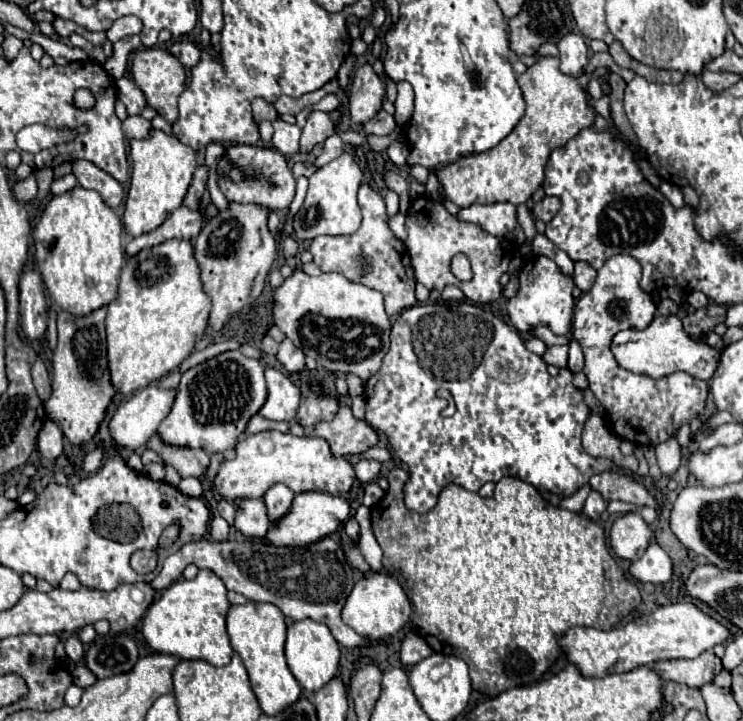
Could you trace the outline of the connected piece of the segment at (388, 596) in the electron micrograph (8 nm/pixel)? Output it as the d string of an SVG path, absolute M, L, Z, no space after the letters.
M369 571L355 583L351 595L345 601L341 617L359 635L379 641L379 639L387 639L403 629L403 625L411 617L411 601L393 575L389 575L387 571Z

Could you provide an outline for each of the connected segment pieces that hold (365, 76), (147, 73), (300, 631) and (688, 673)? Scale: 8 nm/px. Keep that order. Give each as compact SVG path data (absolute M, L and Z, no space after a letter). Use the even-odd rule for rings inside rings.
M363 65L355 71L349 85L349 115L353 123L369 121L379 109L385 95L383 81L377 77L371 65Z
M157 47L141 49L133 57L131 75L133 75L133 81L137 83L137 87L145 93L147 105L153 107L169 123L177 121L177 115L179 115L177 113L177 97L185 89L185 79L187 79L185 69L183 69L181 63L169 51L165 51L165 49L157 49Z
M313 619L295 621L287 627L287 641L285 641L285 657L291 673L299 681L299 685L311 693L321 689L325 683L333 679L333 675L339 669L339 645L333 639L327 625L317 623Z
M713 649L701 653L695 659L669 659L669 661L655 661L649 665L663 681L677 681L689 687L699 689L705 683L711 683L713 675L719 673L721 659L713 653Z

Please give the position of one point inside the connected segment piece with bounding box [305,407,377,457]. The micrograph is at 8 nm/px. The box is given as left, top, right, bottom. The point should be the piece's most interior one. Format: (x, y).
(345, 435)

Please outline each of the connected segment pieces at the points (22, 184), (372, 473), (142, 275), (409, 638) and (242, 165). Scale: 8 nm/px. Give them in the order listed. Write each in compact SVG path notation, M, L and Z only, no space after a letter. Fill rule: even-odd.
M35 175L15 181L13 183L13 195L17 197L17 201L31 201L37 195L37 181Z
M361 459L361 461L355 465L357 479L359 479L363 485L375 481L377 475L379 475L379 469L381 469L381 463L375 461L375 459Z
M171 239L151 249L143 249L139 255L127 259L117 289L117 299L107 307L107 365L109 377L117 393L131 395L137 389L171 373L195 347L195 341L207 331L207 315L211 309L209 297L201 289L199 267L193 259L189 241Z
M407 633L403 643L401 643L401 661L403 665L415 665L421 659L429 657L433 651L431 647L425 643L423 637L415 635L415 633Z
M231 145L227 155L219 161L217 173L219 173L219 189L233 203L255 203L255 205L261 205L265 209L287 209L295 197L295 179L291 175L291 169L289 169L285 157L271 147ZM231 163L239 165L239 169L243 171L241 183L231 183L225 177Z

